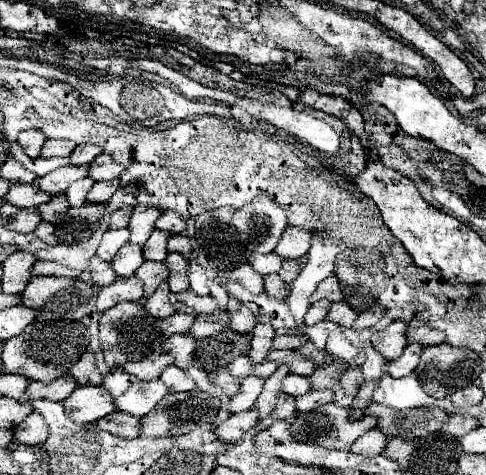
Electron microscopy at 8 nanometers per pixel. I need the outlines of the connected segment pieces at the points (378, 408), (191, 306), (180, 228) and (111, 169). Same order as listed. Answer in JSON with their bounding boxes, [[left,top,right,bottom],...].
[[366,403,448,437],[170,289,218,315],[156,211,186,235],[88,153,126,181]]

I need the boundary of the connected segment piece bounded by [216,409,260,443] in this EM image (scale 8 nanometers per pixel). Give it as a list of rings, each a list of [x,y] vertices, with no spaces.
[[[250,409],[250,411],[242,411],[242,413],[236,413],[232,415],[226,423],[222,423],[218,429],[216,429],[216,435],[226,441],[226,443],[236,443],[242,439],[242,435],[252,429],[256,423],[258,423],[258,415],[256,415],[256,409]]]

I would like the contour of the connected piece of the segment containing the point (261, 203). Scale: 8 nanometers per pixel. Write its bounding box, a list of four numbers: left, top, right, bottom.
[232,195,288,253]

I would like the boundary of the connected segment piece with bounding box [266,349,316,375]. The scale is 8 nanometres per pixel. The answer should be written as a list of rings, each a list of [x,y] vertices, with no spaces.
[[[272,349],[266,359],[276,361],[278,365],[288,363],[290,365],[290,373],[296,373],[296,375],[310,375],[316,369],[316,363],[314,361],[310,361],[308,357],[300,355],[298,351],[292,351],[292,349],[286,349],[286,351]]]

